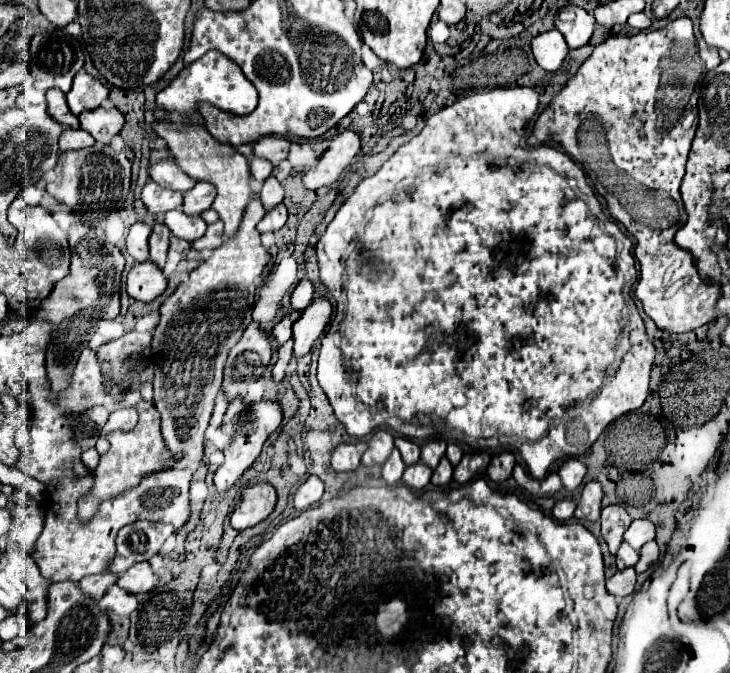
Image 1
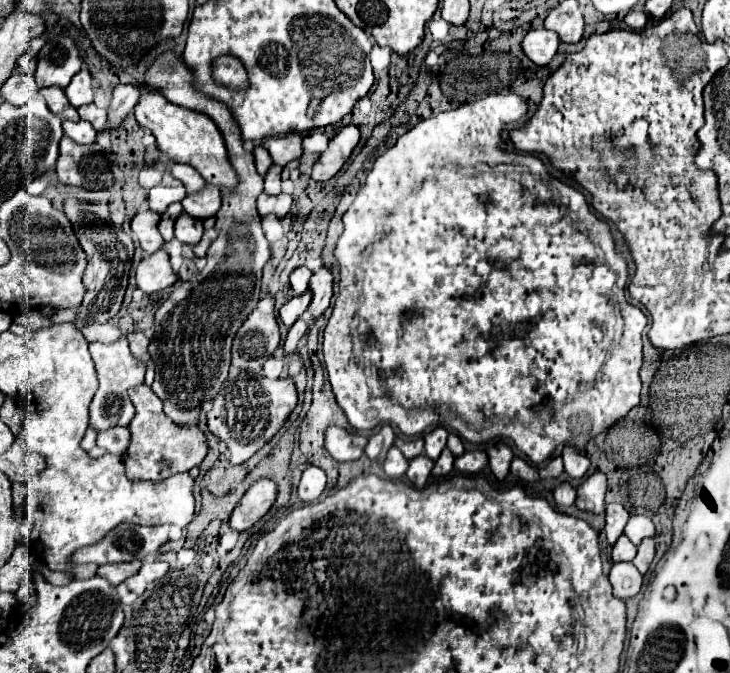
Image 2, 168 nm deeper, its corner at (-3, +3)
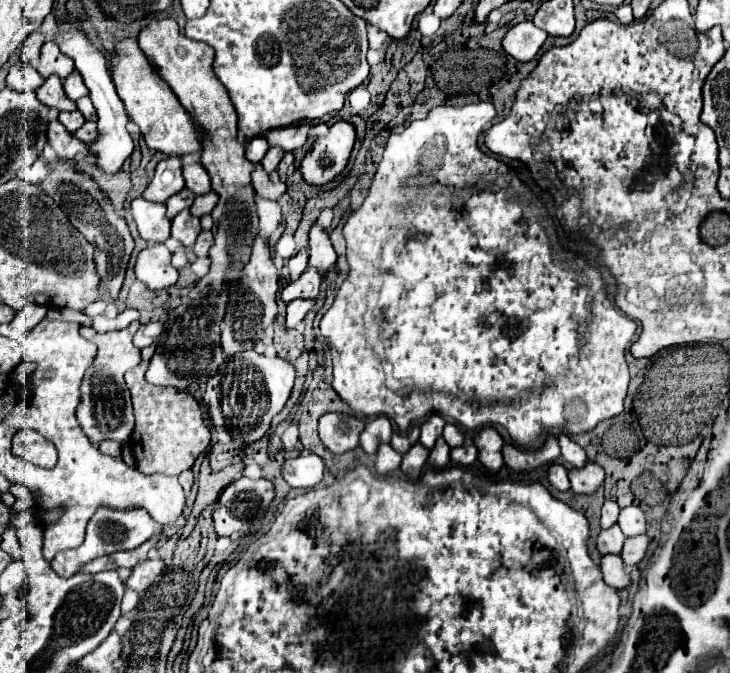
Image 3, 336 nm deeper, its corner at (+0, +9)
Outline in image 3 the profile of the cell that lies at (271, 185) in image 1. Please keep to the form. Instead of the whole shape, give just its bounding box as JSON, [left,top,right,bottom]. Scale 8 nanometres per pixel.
[261,147,285,173]

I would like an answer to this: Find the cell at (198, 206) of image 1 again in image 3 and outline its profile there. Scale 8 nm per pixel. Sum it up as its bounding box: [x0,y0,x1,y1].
[191,191,217,217]

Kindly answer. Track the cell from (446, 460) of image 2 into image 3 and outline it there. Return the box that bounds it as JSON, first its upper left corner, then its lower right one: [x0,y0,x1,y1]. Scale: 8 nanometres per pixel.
[427,437,451,467]

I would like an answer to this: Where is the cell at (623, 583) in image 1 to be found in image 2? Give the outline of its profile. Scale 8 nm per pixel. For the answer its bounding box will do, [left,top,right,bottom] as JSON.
[608,563,642,601]

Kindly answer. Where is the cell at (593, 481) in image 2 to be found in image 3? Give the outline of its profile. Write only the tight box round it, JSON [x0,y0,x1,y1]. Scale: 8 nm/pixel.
[569,461,605,495]

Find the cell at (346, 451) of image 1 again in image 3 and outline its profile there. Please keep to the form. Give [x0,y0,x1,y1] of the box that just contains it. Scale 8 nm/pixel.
[319,413,365,453]

